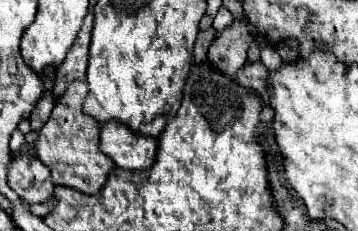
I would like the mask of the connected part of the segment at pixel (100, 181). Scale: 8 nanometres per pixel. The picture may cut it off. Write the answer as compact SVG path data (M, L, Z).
M74 85L68 87L68 91L56 101L50 119L44 123L44 127L38 131L38 139L34 143L38 159L48 165L52 173L54 185L64 185L70 189L76 189L80 193L98 195L100 187L104 185L108 173L116 167L110 157L106 157L98 149L98 135L100 125L90 115L84 115L82 101L86 97L88 89L78 89Z

